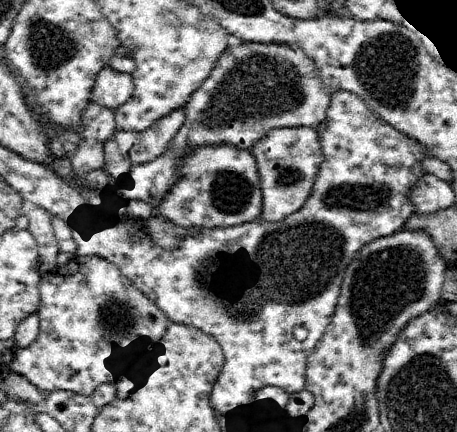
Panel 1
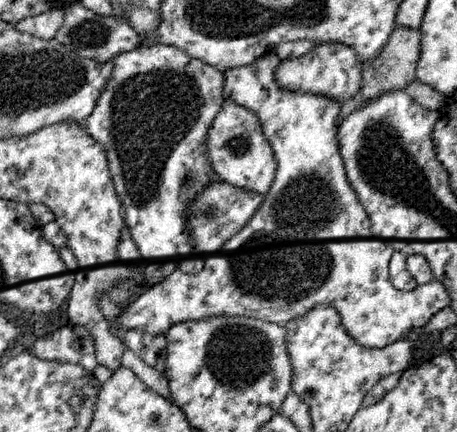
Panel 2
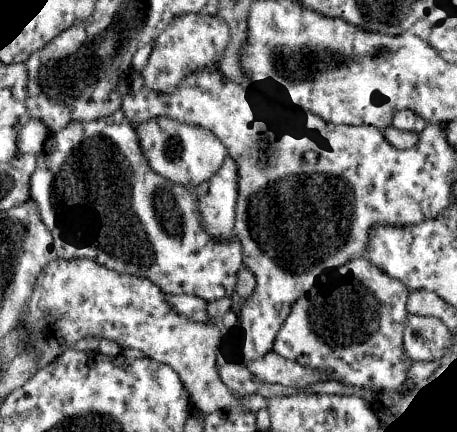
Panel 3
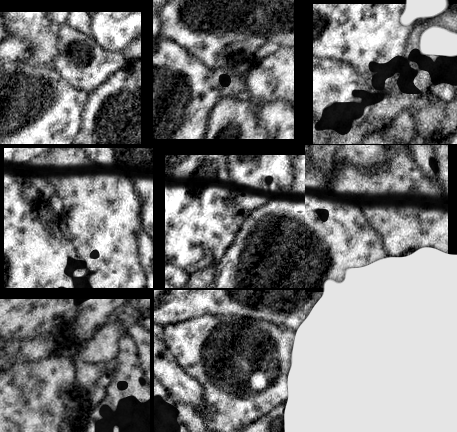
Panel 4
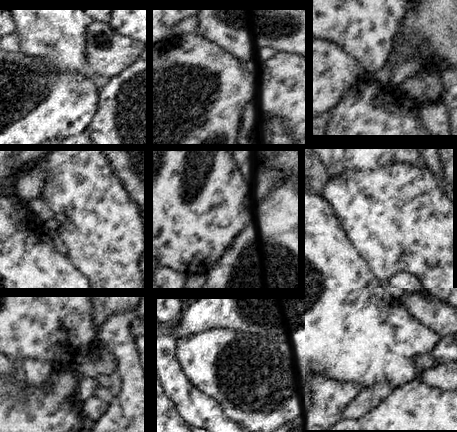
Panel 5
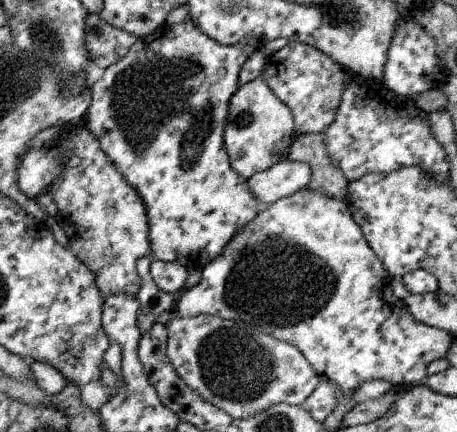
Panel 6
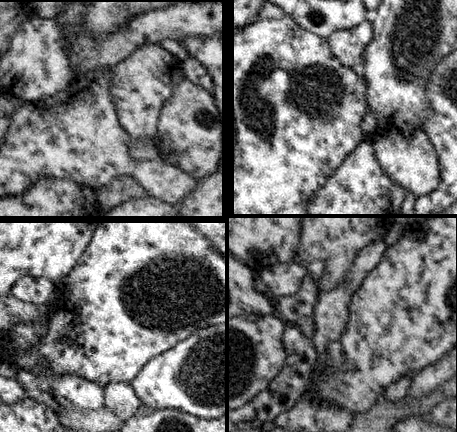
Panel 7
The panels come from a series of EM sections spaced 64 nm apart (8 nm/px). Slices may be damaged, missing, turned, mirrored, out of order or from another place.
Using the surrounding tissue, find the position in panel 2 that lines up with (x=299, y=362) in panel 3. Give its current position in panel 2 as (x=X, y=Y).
(x=171, y=358)

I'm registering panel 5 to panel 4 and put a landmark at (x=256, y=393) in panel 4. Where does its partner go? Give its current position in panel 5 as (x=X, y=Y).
(x=274, y=408)

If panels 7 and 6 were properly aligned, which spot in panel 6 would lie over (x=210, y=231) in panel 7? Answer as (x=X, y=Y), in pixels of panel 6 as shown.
(x=242, y=225)

